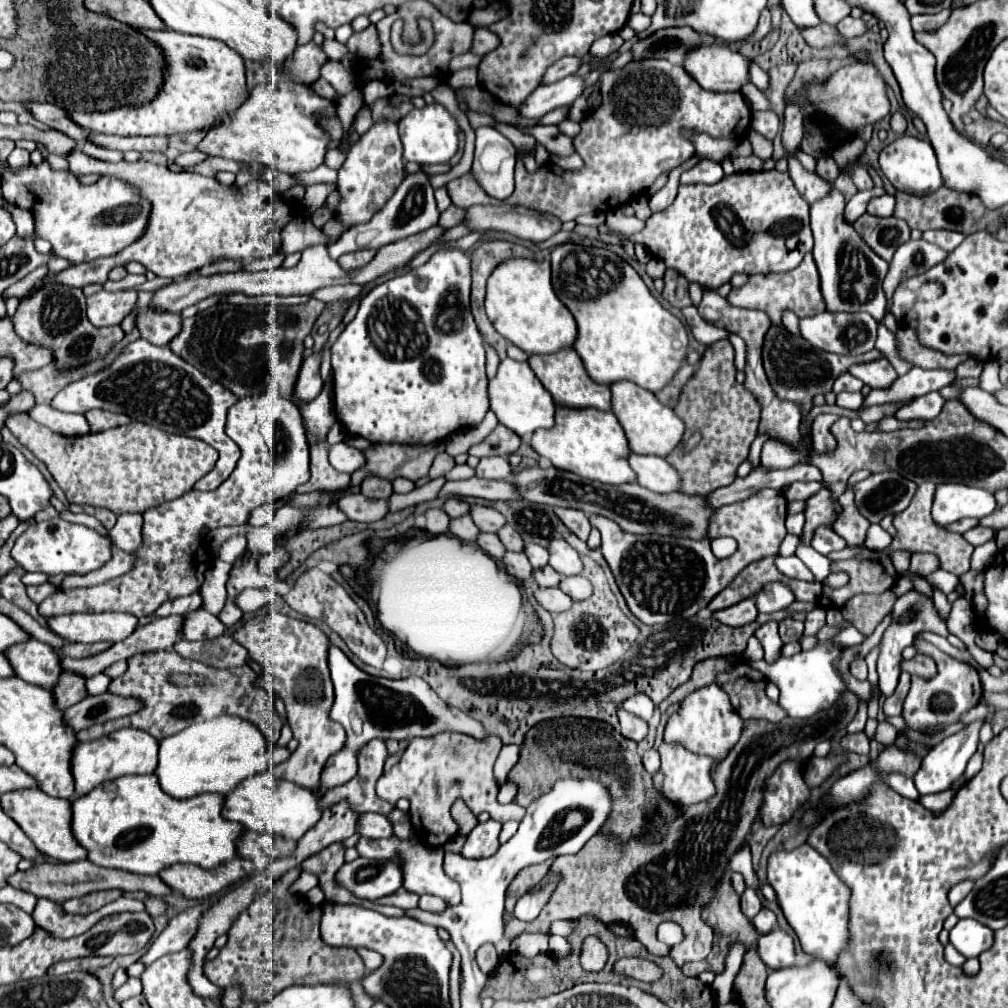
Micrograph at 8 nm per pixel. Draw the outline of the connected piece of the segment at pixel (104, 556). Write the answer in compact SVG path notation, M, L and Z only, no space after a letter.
M51 518L51 520L29 526L29 530L17 538L11 556L27 572L47 572L55 576L61 572L85 574L85 572L97 570L111 558L111 550L109 550L109 542L95 530L83 524L67 522L63 518Z

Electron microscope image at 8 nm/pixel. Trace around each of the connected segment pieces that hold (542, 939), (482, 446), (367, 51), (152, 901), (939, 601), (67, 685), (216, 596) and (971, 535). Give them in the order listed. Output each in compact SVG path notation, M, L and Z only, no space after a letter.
M522 933L515 938L511 944L511 952L521 956L537 956L548 951L549 936L529 936L529 933Z
M499 424L483 442L471 446L471 448L469 448L469 454L477 456L477 458L483 458L483 456L509 456L509 454L511 454L511 434L513 434L513 452L517 452L517 448L519 448L519 444L521 444L521 438L519 438L515 432L511 432L509 428L505 428L503 424Z
M371 24L361 32L355 32L349 40L349 48L357 54L357 58L361 60L373 60L375 56L379 56L379 34L377 28Z
M149 898L149 900L145 900L145 906L147 906L147 912L153 918L157 918L157 916L161 916L161 914L165 914L169 910L169 906L167 906L167 902L163 898Z
M933 588L933 600L939 615L946 621L951 610L951 604L948 602L947 596L940 590Z
M63 672L57 686L53 688L53 694L57 698L57 706L61 710L81 702L83 698L87 698L87 686L85 686L87 678L77 676L75 672Z
M216 559L205 573L205 580L200 589L203 600L201 607L215 616L218 616L225 604L226 583L231 568L231 564Z
M981 524L975 526L975 528L971 528L971 530L967 530L963 534L964 538L967 538L973 546L979 546L979 544L985 544L987 540L991 540L995 536L995 532L991 530L991 528L987 528L987 526L981 526Z

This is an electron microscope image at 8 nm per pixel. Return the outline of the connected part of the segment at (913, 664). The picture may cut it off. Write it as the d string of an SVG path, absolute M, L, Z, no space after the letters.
M917 654L913 660L903 660L901 668L909 674L917 674L921 678L931 678L935 674L935 662L929 656Z

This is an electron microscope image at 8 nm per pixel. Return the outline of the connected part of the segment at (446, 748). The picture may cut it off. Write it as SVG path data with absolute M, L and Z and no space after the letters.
M443 732L431 738L413 738L403 752L399 764L395 764L377 780L376 794L393 806L399 798L407 798L411 802L409 818L417 840L433 848L443 846L457 832L457 824L449 814L451 804L457 798L467 800L469 808L481 808L481 812L489 812L491 818L501 824L507 820L521 822L521 818L525 816L525 808L515 802L505 805L497 802L499 786L493 776L493 766L501 746L503 744L499 736L487 736L483 742L455 732Z

